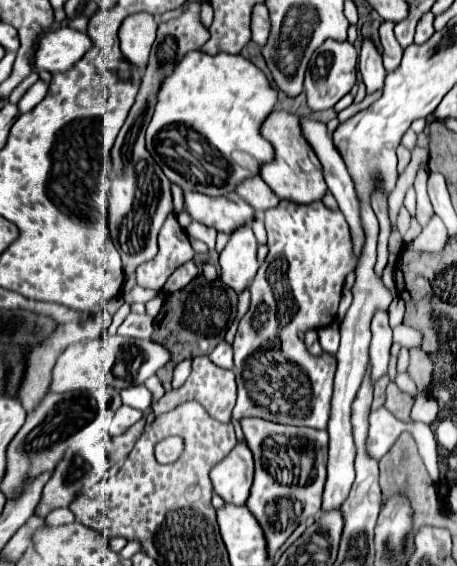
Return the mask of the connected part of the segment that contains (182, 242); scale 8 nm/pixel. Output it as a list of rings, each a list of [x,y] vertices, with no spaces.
[[[170,213],[158,235],[158,255],[136,269],[140,287],[162,289],[168,277],[186,261],[194,257],[194,249],[188,241],[186,229],[178,223],[176,215]]]

